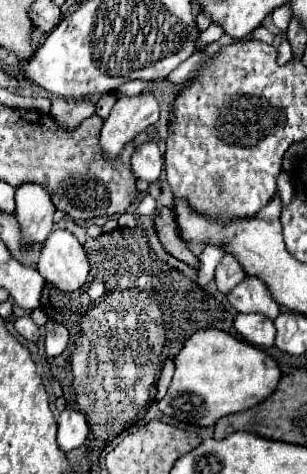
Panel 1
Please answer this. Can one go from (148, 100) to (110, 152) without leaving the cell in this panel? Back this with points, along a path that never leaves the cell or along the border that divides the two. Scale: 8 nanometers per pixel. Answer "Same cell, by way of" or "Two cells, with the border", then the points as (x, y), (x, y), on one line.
Same cell, by way of (124, 138)

